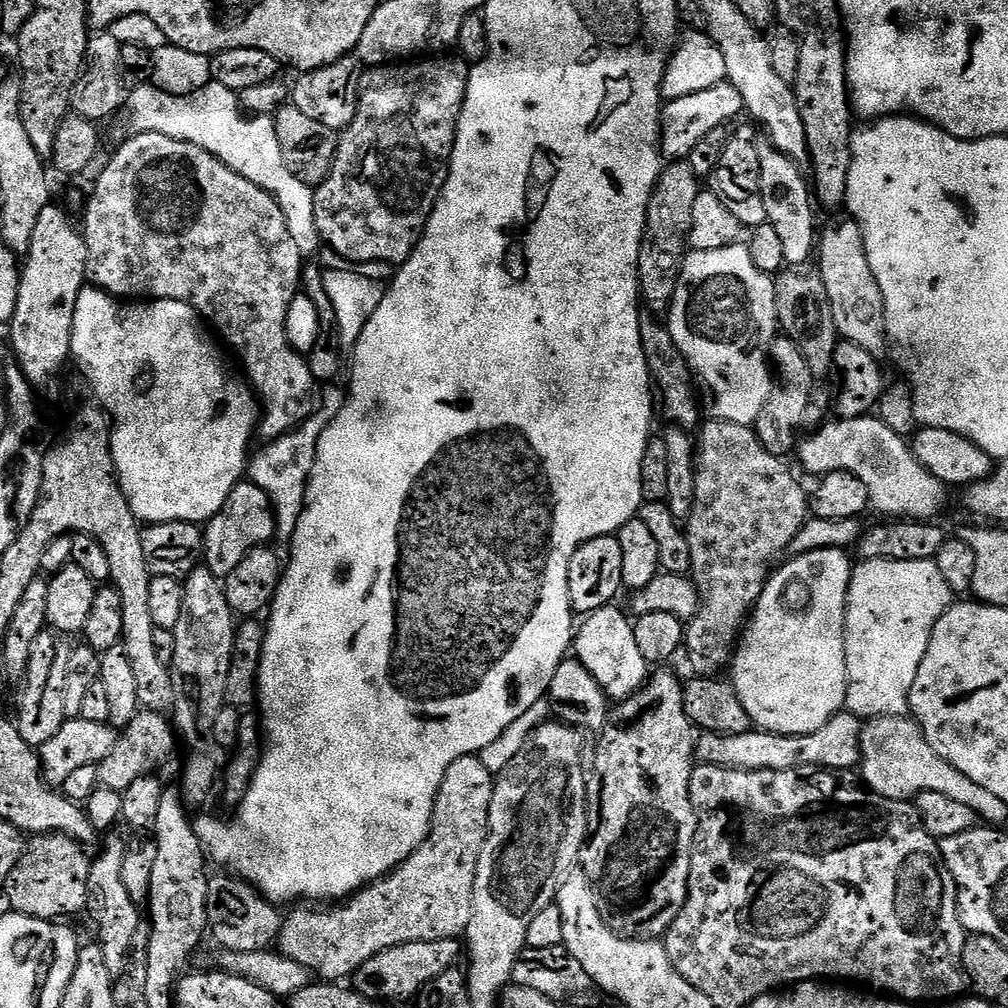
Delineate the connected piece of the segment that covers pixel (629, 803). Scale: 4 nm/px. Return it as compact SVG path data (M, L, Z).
M656 670L649 675L644 687L629 696L627 700L621 700L611 709L610 723L606 725L603 732L599 733L600 745L596 748L596 761L590 764L590 772L594 777L588 781L588 806L596 810L600 804L600 817L595 817L594 827L585 843L582 853L582 871L588 876L592 883L592 891L595 892L597 901L602 905L605 920L618 933L626 936L629 940L660 940L667 932L669 926L678 918L678 914L684 909L684 903L688 897L688 883L690 882L690 862L692 861L692 847L696 837L696 808L692 805L690 784L692 769L697 763L696 741L698 729L692 719L686 714L684 705L684 684L672 672L668 670Z

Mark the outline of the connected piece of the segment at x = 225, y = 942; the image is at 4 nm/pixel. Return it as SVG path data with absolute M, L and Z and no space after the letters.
M235 874L213 875L208 881L208 932L225 952L267 952L280 939L282 912L263 892Z

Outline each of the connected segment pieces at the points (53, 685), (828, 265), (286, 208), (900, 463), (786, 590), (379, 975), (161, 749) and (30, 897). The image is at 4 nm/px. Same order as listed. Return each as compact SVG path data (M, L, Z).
M45 630L38 634L32 647L28 670L22 678L24 690L20 694L20 709L14 715L14 723L18 734L22 734L22 742L39 750L58 730L62 730L66 714L66 673L70 671L70 654L73 641L65 633Z
M848 218L845 224L836 224L819 233L818 275L826 286L826 294L830 298L830 306L834 314L834 326L837 333L847 343L862 346L866 354L877 358L889 351L888 335L884 329L884 299L882 290L874 278L874 270L870 270L870 262L866 258L866 246L860 233L860 225L855 219Z
M215 82L185 96L164 93L153 83L144 84L141 88L131 89L126 100L127 112L128 124L133 133L166 134L166 138L178 138L194 146L202 146L202 150L214 154L214 158L230 166L230 170L242 174L244 178L275 196L286 218L290 238L298 242L301 256L312 258L316 251L321 251L318 222L313 219L312 212L312 201L316 193L309 185L294 178L290 170L286 170L286 162L282 162L282 146L276 133L276 121L271 115L245 115L237 93Z
M875 415L860 416L856 420L833 419L833 424L824 424L813 436L805 435L799 441L800 464L813 478L828 475L829 472L853 472L866 485L868 503L877 508L884 518L907 518L909 521L935 521L936 515L944 508L948 500L949 489L912 453L909 441L905 437L894 434L890 426L886 426Z
M827 548L792 556L789 564L781 563L769 575L768 583L764 585L756 607L738 637L730 665L730 683L738 694L738 702L742 702L746 714L750 714L753 725L761 732L783 736L810 734L814 730L822 730L822 726L826 726L826 722L830 722L830 718L847 705L844 623L854 567L853 561L848 561L848 555L845 549Z
M438 938L422 942L406 942L402 946L390 946L382 950L382 954L374 954L370 962L366 962L358 969L354 977L354 990L367 1000L412 1002L428 985L433 984L442 974L446 974L446 970L457 967L461 960L462 944L459 939Z
M142 710L122 729L122 735L117 737L114 750L110 750L107 758L96 765L99 787L124 792L126 786L138 782L138 778L159 773L159 768L171 758L176 744L178 748L178 736L169 717L159 712Z
M60 832L33 835L28 840L28 851L24 853L22 862L14 866L14 874L10 874L8 879L7 907L30 918L53 922L68 918L64 916L83 913L88 906L88 883L92 869L92 860L84 852L87 852L85 845Z

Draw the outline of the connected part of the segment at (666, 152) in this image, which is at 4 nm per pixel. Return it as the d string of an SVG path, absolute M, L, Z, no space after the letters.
M727 82L709 86L699 94L686 94L686 98L667 101L660 110L663 159L668 162L687 161L690 150L694 150L694 146L698 146L698 142L702 142L710 130L731 125L731 120L743 112L742 94L738 94L738 90L734 90L734 86Z

